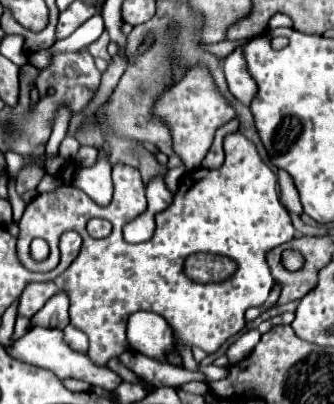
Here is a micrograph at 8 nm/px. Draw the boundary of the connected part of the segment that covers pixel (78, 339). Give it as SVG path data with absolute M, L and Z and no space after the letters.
M67 326L64 333L64 341L69 344L69 346L73 346L75 350L87 350L87 346L89 346L89 340L87 340L87 334L83 334L81 330L77 330L75 326Z

